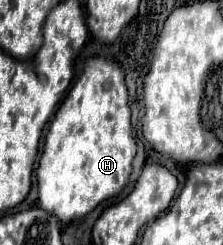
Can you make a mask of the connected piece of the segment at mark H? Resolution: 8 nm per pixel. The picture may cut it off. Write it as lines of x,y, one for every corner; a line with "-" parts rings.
99,56
87,60
83,74
75,80
67,98
61,102
45,136
45,146
37,168
39,208
57,216
61,222
71,222
75,218
87,216
107,198
123,192
123,188
129,184
131,162
137,152
137,144
131,134
131,108
127,96
123,68
117,62

